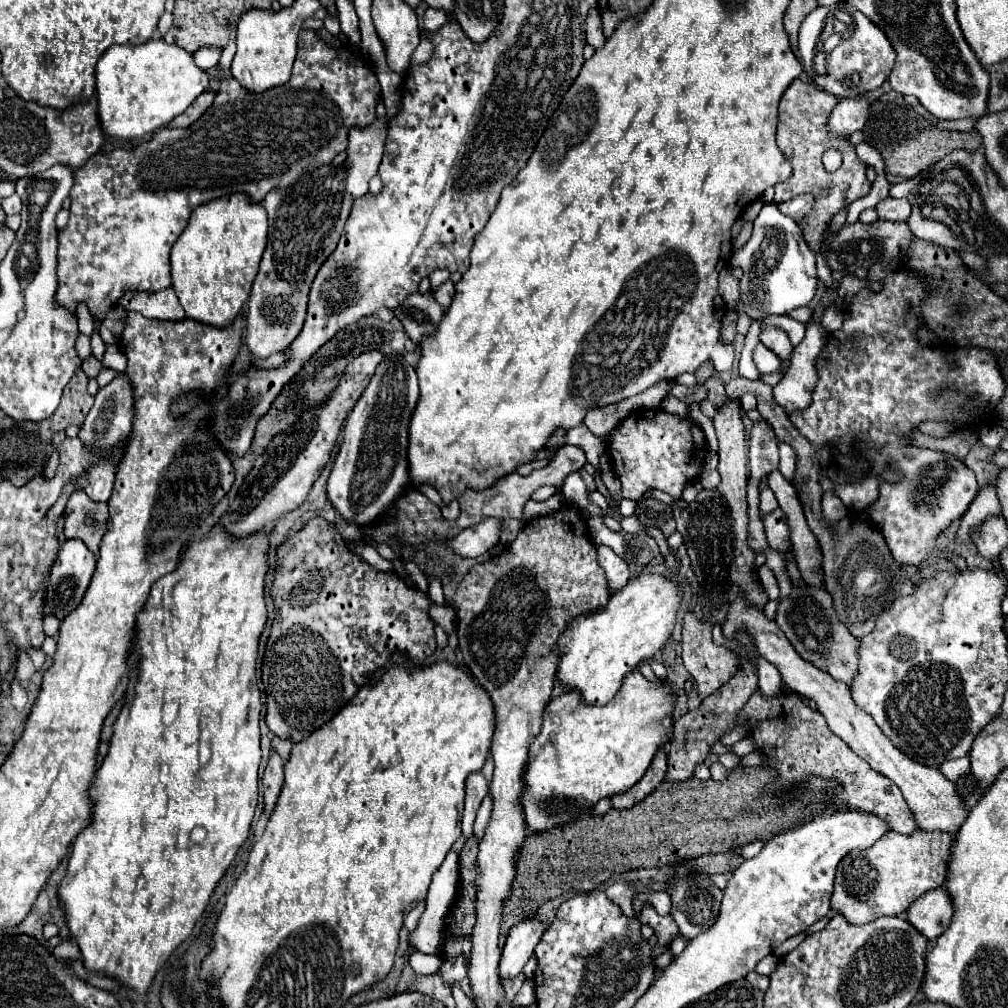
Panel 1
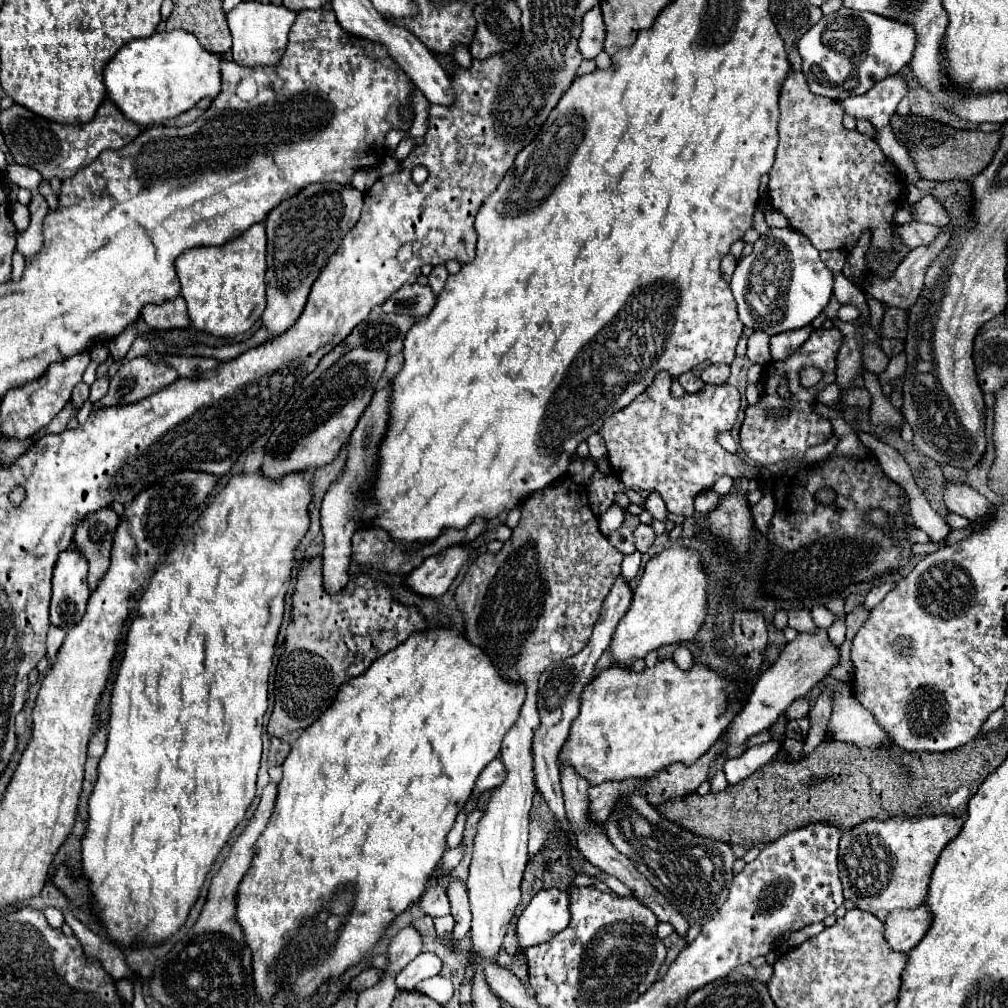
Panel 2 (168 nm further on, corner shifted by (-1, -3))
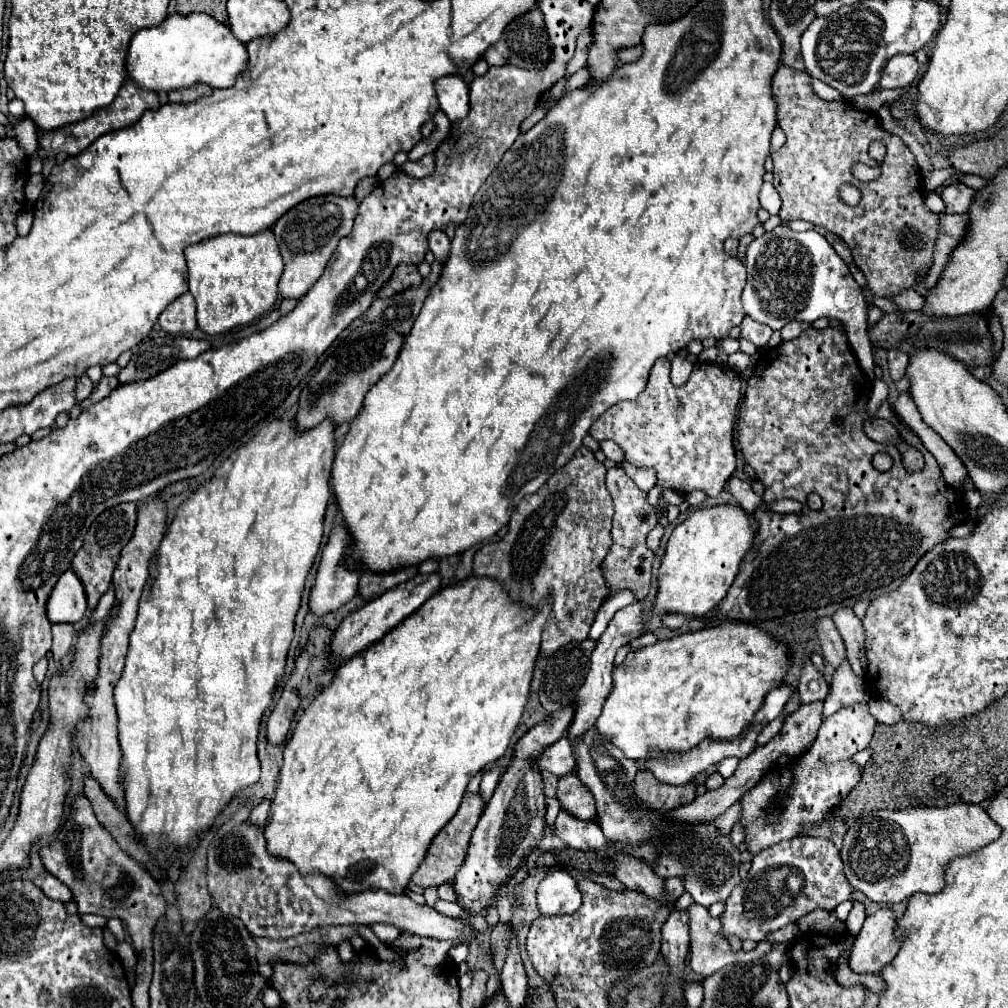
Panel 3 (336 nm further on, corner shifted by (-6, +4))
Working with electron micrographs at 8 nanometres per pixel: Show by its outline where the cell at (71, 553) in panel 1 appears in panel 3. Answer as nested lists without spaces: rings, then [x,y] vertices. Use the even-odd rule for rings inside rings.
[[[72,569],[60,575],[58,583],[52,589],[52,595],[46,601],[46,615],[52,623],[78,623],[86,613],[86,595],[84,585]]]

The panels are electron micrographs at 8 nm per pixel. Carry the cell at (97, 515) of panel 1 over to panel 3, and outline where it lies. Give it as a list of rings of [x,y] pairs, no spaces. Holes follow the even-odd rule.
[[[120,503],[120,505],[104,511],[102,515],[98,515],[98,519],[88,529],[84,545],[72,559],[72,571],[76,571],[76,575],[80,577],[80,581],[84,585],[88,609],[96,609],[100,597],[108,591],[112,573],[120,559],[120,551],[130,541],[134,527],[136,527],[136,503]]]

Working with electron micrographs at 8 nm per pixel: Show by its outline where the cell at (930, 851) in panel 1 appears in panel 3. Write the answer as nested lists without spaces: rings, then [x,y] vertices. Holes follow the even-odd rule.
[[[948,805],[948,807],[906,807],[906,809],[878,809],[860,817],[846,833],[842,847],[844,873],[850,885],[862,891],[876,903],[900,903],[916,891],[938,893],[946,881],[946,865],[962,855],[970,855],[1000,835],[1000,827],[988,817],[980,805]]]

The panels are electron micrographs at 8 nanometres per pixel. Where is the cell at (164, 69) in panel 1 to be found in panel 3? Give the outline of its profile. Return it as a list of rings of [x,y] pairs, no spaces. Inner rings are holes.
[[[206,13],[170,15],[164,23],[140,29],[130,43],[128,75],[142,87],[156,93],[188,87],[194,83],[208,83],[224,89],[236,83],[236,77],[246,71],[248,51],[242,41],[230,31],[226,23],[218,23]]]

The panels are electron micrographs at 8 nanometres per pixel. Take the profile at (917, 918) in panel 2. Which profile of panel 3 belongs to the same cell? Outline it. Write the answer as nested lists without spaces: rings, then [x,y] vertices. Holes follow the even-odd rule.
[[[880,909],[874,915],[866,917],[850,953],[848,967],[854,973],[878,973],[894,959],[900,947],[894,931],[896,917],[890,909]]]

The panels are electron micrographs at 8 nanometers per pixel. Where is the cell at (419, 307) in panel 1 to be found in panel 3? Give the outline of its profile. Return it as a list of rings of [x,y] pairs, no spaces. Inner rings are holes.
[[[400,263],[394,273],[390,275],[390,279],[380,287],[378,291],[378,297],[390,297],[394,295],[396,291],[402,291],[404,287],[410,287],[410,285],[416,285],[420,283],[420,273],[418,269],[412,265],[412,263]]]

